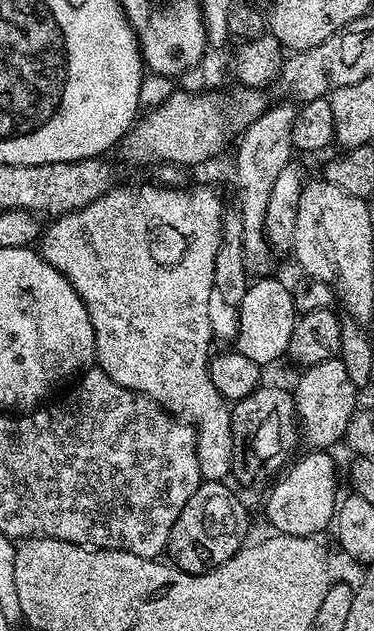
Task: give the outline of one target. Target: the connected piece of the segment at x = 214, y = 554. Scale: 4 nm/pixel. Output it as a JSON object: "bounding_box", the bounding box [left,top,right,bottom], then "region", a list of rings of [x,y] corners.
{"bounding_box":[167,481,249,575],"region":[[[225,481],[202,482],[201,486],[195,489],[191,501],[183,505],[183,513],[179,513],[171,529],[167,548],[168,558],[180,571],[185,571],[188,575],[202,575],[208,571],[214,571],[219,565],[226,563],[236,551],[240,551],[246,542],[245,534],[249,531],[249,511],[241,504],[240,497],[228,487],[229,485]]]}

